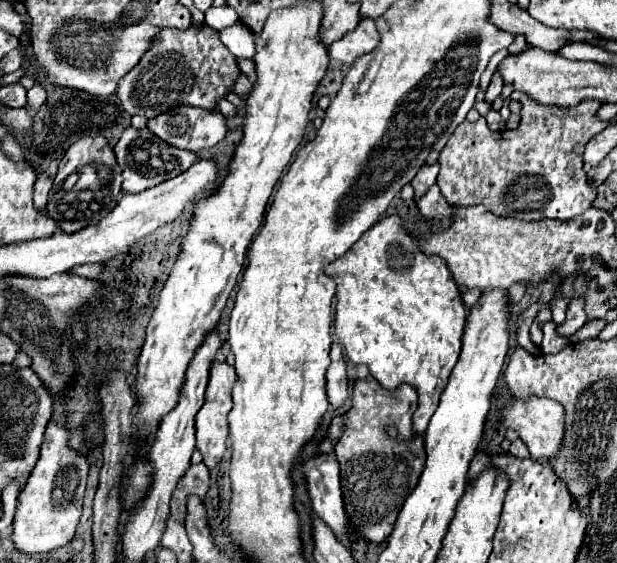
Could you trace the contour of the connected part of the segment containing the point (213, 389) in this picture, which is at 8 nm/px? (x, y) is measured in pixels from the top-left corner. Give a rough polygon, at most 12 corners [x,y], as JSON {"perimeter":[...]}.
{"perimeter":[[215,360],[195,416],[197,450],[215,468],[227,448],[235,368]]}

